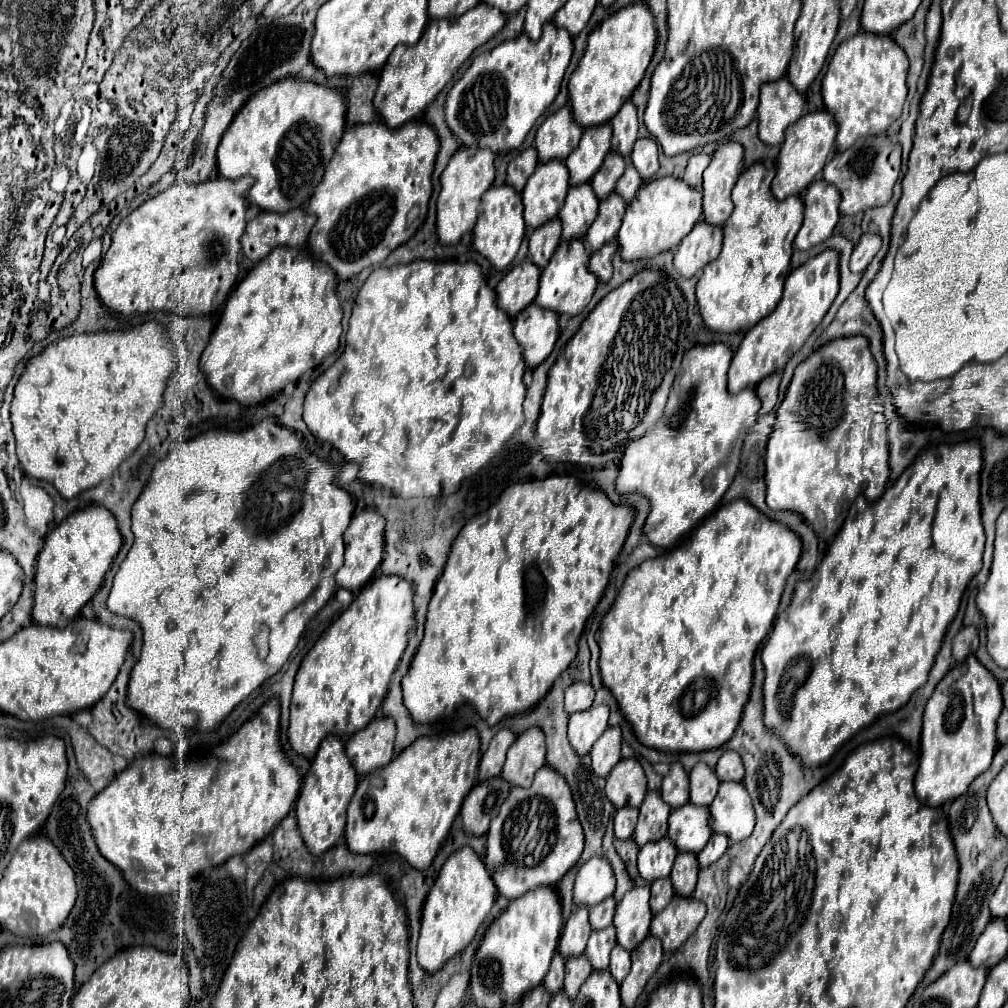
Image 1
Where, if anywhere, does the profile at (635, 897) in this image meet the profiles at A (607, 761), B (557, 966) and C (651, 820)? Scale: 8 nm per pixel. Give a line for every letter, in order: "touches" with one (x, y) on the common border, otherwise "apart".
A: apart
B: apart
C: apart

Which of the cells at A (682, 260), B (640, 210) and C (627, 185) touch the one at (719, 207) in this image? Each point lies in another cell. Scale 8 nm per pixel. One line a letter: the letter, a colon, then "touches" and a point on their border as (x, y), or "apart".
A: touches (711, 224)
B: touches (701, 203)
C: apart

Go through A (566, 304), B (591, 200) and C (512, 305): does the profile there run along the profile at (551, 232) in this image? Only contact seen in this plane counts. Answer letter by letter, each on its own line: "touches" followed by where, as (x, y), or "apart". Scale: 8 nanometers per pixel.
A: touches (551, 255)
B: touches (561, 228)
C: touches (533, 263)

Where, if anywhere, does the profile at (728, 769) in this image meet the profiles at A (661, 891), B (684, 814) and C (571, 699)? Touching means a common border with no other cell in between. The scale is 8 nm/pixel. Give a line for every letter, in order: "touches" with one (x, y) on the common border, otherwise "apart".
A: apart
B: apart
C: apart

